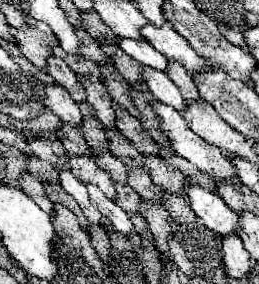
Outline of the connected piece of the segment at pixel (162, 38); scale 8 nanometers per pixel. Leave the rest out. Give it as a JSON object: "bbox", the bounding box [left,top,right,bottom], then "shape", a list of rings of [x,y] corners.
{"bbox":[141,24,207,74],"shape":[[[147,24],[141,28],[141,36],[155,46],[155,50],[159,50],[161,54],[165,54],[167,58],[179,62],[183,68],[187,68],[187,72],[195,74],[201,72],[207,62],[203,58],[199,58],[193,48],[187,44],[187,40],[183,40],[183,36],[179,36],[169,24],[165,26],[155,26],[155,24]]]}

